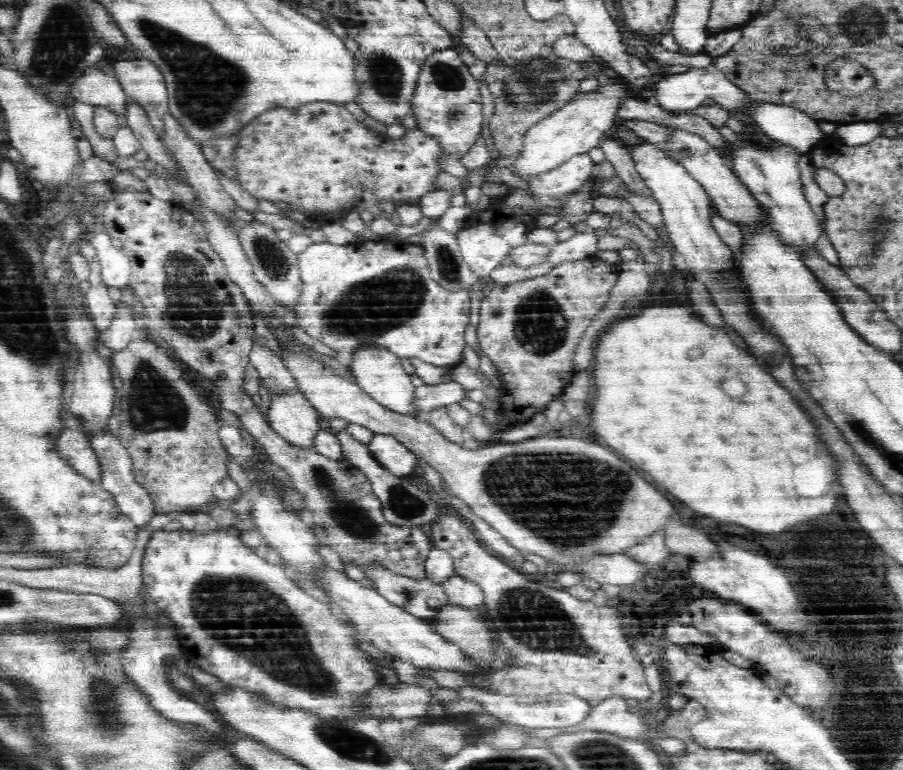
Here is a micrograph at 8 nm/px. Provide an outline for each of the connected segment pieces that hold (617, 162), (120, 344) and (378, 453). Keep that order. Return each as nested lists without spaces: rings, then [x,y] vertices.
[[[604,138],[599,142],[599,146],[604,150],[605,158],[613,164],[615,174],[621,177],[621,180],[625,182],[625,186],[632,193],[641,197],[644,196],[644,198],[655,198],[652,189],[636,170],[634,159],[628,148],[621,146],[613,138]]]
[[[121,288],[121,290],[126,304],[118,305],[118,314],[114,317],[112,324],[107,330],[100,333],[100,343],[112,352],[126,349],[130,342],[143,337],[141,330],[136,325],[135,314],[132,310],[133,294],[128,288]]]
[[[375,433],[368,445],[378,462],[398,476],[406,477],[420,466],[419,456],[397,435]]]

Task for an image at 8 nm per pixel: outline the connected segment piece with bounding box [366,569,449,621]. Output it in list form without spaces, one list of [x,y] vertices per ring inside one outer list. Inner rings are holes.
[[[374,569],[366,574],[373,580],[376,590],[382,596],[410,614],[428,621],[434,620],[438,611],[449,603],[443,583],[428,577],[415,581],[408,577],[394,576],[384,569]]]

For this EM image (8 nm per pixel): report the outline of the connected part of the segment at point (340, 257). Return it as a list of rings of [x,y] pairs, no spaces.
[[[370,239],[362,242],[350,241],[344,245],[335,245],[334,243],[325,241],[314,243],[304,253],[300,253],[298,255],[298,263],[300,264],[300,272],[302,272],[302,281],[304,281],[304,287],[306,287],[301,308],[296,313],[299,327],[317,341],[339,352],[340,357],[346,358],[350,352],[355,350],[355,347],[359,346],[360,342],[374,342],[386,345],[386,348],[400,357],[414,356],[443,369],[456,367],[463,362],[462,354],[466,350],[466,346],[468,346],[465,338],[466,330],[468,330],[468,325],[472,324],[470,320],[471,302],[468,300],[469,291],[466,290],[466,287],[464,289],[448,290],[434,281],[432,276],[428,275],[430,268],[423,260],[418,245],[414,245],[408,241],[397,241],[396,239],[386,241],[382,239]]]

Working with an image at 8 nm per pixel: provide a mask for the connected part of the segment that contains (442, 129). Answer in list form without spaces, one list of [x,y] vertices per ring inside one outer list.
[[[461,46],[443,47],[440,50],[431,51],[422,60],[421,70],[416,80],[414,94],[412,94],[411,114],[416,119],[419,132],[430,137],[434,144],[444,155],[450,155],[462,160],[480,141],[484,130],[484,104],[482,94],[478,90],[478,81],[470,74],[468,66],[462,61]]]

